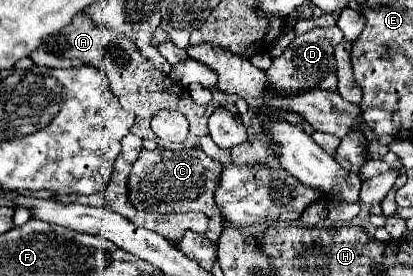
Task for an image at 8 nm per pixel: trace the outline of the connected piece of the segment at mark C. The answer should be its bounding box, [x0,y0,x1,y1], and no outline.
[129,148,223,242]

